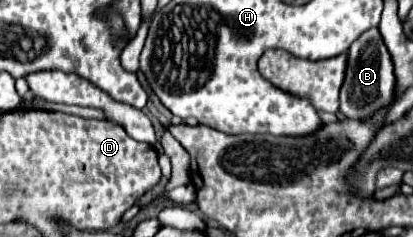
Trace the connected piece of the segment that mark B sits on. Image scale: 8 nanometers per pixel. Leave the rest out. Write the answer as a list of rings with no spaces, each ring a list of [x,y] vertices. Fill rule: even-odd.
[[[371,27],[363,35],[359,35],[347,51],[347,69],[339,95],[339,111],[349,119],[365,119],[369,117],[369,105],[387,105],[393,99],[393,87],[393,61],[379,29]]]

